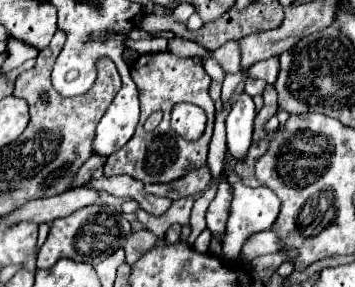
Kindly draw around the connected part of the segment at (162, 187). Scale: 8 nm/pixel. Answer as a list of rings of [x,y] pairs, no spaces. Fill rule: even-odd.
[[[202,166],[202,170],[190,170],[190,174],[184,174],[182,180],[178,182],[168,182],[168,184],[150,184],[146,186],[146,192],[154,196],[166,196],[170,200],[178,200],[184,196],[194,196],[202,192],[212,180],[212,172],[208,166]]]

